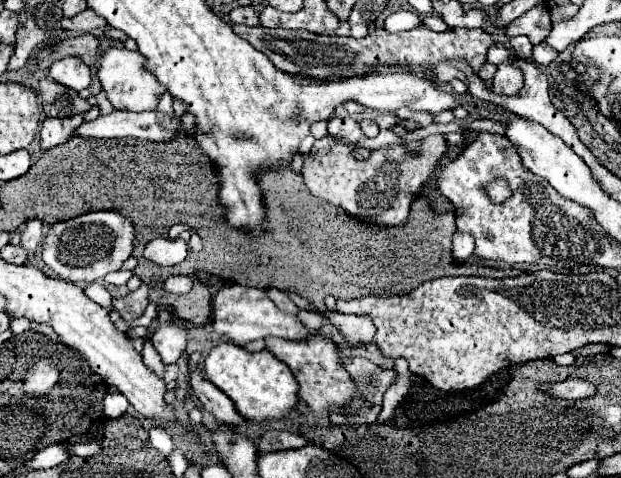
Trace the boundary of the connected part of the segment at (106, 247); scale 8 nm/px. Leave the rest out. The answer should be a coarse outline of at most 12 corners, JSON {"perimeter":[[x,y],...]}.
{"perimeter":[[114,211],[54,223],[42,261],[94,283],[132,255],[134,229]]}

